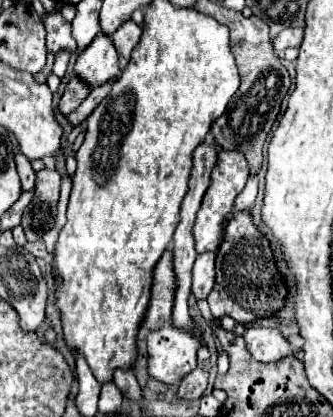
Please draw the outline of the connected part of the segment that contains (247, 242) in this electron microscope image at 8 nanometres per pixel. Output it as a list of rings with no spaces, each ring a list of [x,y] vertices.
[[[250,211],[234,213],[232,221],[226,227],[226,237],[216,255],[216,283],[208,297],[212,315],[216,319],[230,315],[238,323],[252,323],[256,319],[272,317],[278,313],[288,297],[284,277],[280,275],[274,253],[270,249],[268,237],[254,225]]]

